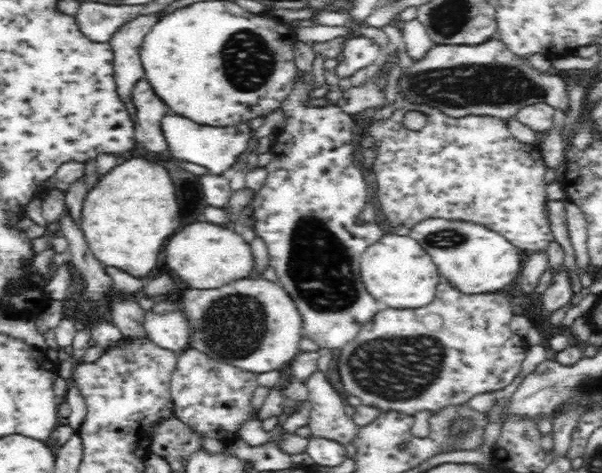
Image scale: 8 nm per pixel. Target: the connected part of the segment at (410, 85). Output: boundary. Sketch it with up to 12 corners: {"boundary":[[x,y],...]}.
{"boundary":[[490,39],[430,47],[400,75],[399,97],[449,118],[516,119],[527,105],[572,107]]}

